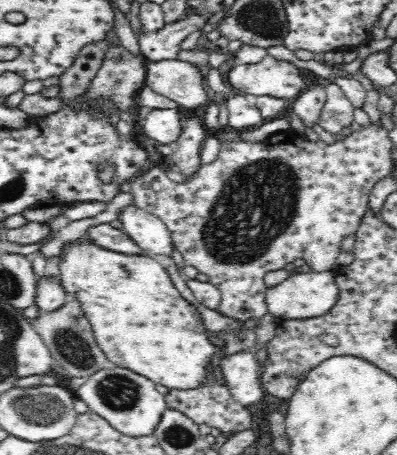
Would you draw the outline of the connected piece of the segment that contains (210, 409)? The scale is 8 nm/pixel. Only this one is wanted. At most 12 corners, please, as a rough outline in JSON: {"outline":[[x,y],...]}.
{"outline":[[210,372],[196,390],[170,390],[166,406],[224,435],[251,428],[247,406]]}

